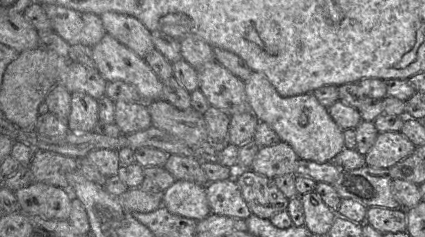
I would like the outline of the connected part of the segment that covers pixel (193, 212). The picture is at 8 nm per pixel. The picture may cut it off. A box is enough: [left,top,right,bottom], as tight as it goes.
[162,180,211,221]

